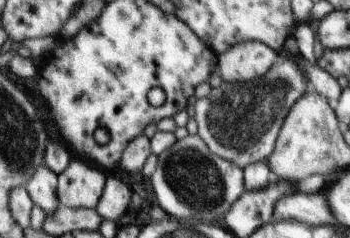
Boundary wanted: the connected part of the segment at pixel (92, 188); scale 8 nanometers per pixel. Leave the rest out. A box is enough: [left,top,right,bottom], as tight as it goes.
[59,160,105,208]

